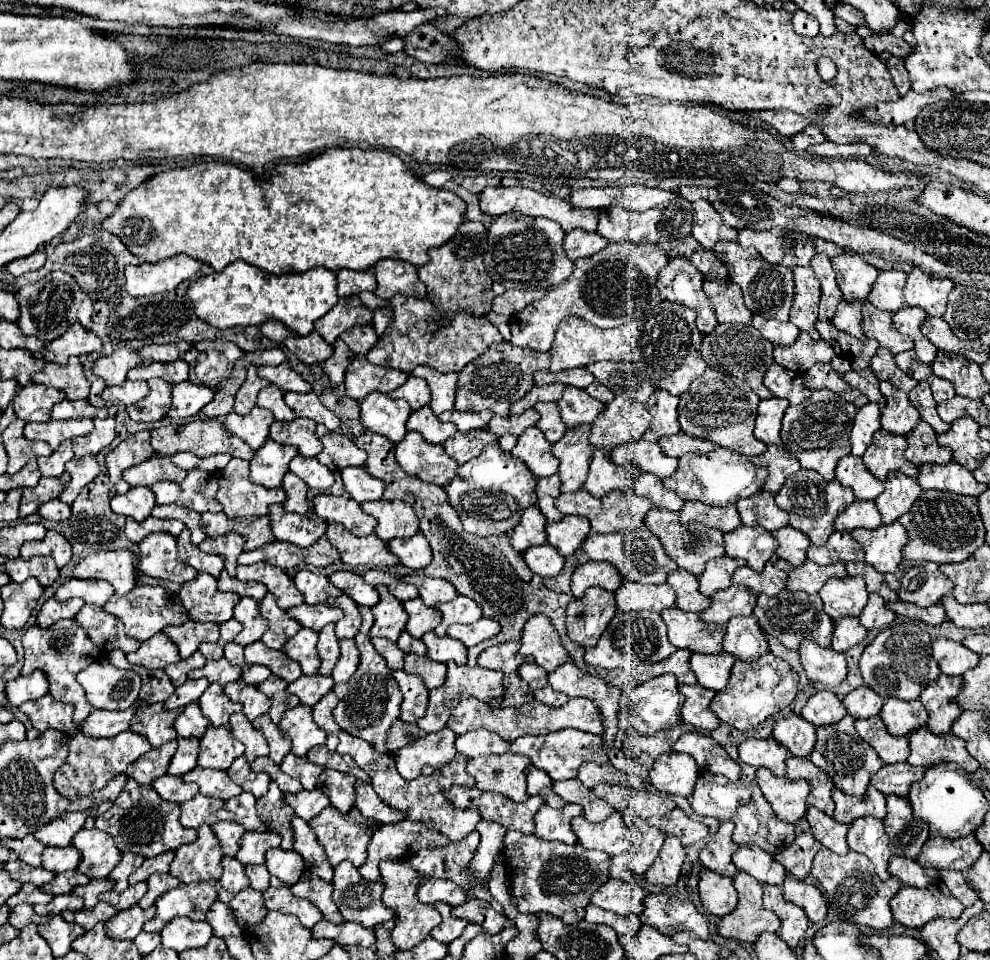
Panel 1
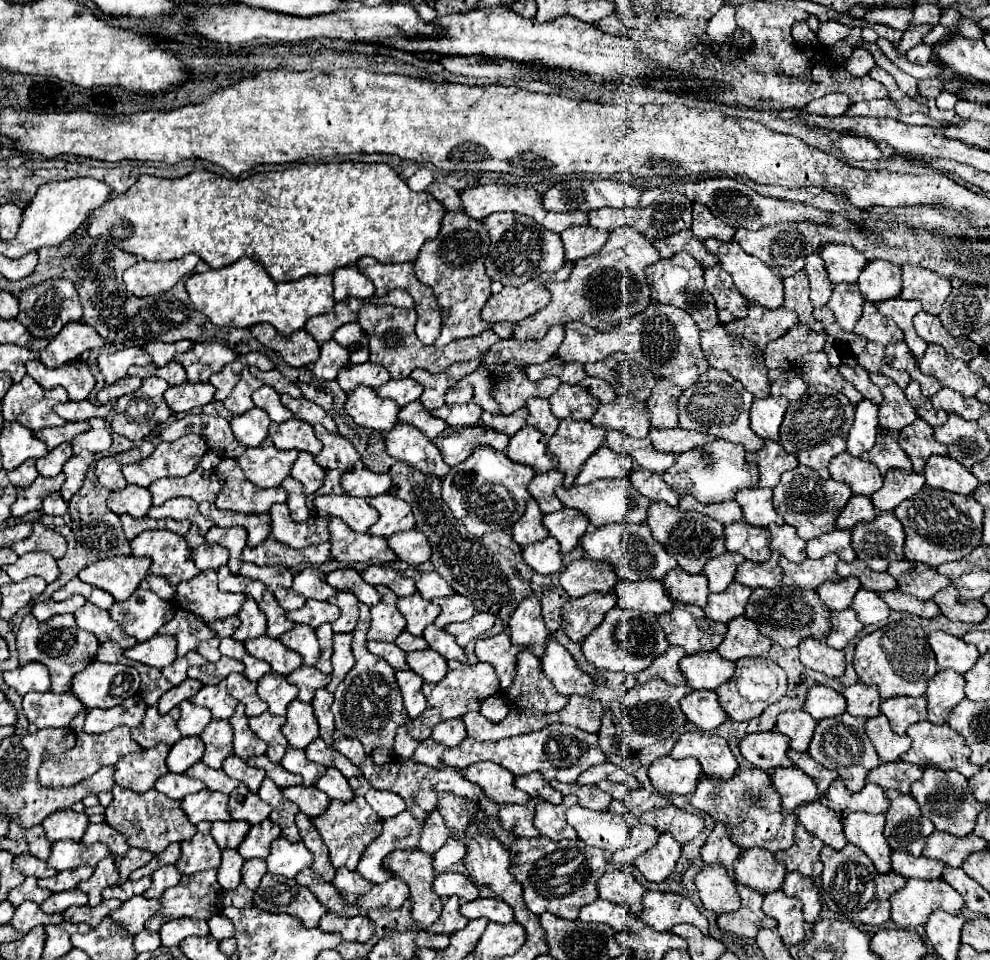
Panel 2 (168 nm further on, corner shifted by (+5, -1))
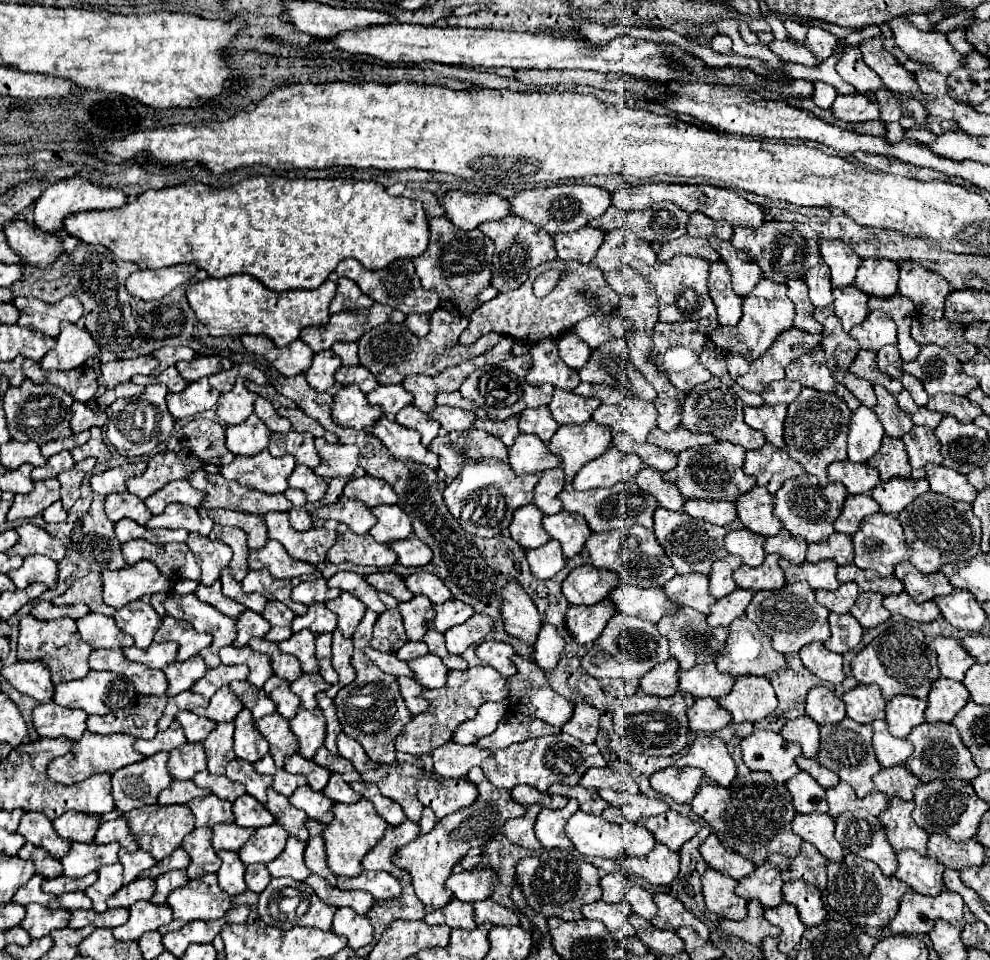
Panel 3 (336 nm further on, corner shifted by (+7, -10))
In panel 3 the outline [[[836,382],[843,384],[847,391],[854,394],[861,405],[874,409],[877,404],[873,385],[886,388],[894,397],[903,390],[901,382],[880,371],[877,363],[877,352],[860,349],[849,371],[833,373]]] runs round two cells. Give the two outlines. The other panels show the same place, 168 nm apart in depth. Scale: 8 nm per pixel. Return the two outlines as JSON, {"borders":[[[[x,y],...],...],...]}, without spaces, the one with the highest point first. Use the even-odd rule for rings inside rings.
{"borders":[[[[860,349],[854,362],[850,364],[849,371],[856,378],[863,378],[873,385],[880,385],[886,388],[886,391],[893,394],[894,397],[903,390],[901,382],[879,370],[877,352],[872,350]]],[[[850,371],[833,373],[833,378],[836,379],[836,382],[843,384],[847,391],[852,392],[861,405],[874,409],[877,398],[874,395],[873,384],[863,378],[856,378]]]]}

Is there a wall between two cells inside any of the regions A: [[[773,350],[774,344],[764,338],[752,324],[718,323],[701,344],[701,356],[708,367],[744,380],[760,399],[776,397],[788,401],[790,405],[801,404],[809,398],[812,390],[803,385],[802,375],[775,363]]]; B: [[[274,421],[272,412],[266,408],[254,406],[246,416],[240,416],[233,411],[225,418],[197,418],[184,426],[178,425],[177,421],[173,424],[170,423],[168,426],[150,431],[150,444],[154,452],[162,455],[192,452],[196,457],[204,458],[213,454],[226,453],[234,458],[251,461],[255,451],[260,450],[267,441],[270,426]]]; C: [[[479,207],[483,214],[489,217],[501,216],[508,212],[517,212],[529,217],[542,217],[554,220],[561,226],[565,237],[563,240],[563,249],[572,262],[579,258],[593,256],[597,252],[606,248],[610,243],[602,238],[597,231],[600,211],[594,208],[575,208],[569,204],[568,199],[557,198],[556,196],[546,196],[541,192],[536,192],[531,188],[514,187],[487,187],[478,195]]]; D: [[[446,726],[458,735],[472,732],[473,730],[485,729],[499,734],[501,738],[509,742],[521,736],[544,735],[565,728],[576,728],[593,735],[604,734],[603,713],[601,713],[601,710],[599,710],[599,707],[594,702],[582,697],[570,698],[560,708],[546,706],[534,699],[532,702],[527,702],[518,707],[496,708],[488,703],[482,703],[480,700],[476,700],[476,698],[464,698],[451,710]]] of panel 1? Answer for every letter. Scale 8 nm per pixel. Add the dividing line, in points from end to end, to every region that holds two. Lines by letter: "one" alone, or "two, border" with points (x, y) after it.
A: two, border (774, 361), (763, 374), (764, 385), (773, 396)
B: two, border (223, 418), (223, 425), (230, 432), (240, 437), (254, 451)
C: two, border (595, 231), (576, 228), (565, 233)
D: one

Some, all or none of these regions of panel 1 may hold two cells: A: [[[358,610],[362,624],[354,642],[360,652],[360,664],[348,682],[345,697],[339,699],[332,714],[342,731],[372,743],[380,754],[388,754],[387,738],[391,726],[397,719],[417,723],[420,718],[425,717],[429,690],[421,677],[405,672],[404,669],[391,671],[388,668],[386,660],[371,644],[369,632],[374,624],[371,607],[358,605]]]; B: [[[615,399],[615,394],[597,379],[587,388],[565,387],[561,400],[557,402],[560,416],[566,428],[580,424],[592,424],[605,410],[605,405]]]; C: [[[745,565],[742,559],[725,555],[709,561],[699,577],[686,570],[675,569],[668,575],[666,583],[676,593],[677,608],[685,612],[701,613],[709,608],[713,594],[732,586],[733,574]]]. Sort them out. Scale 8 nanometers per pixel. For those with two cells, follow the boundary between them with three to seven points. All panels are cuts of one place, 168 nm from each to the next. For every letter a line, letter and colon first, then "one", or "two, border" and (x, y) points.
A: two, border (393, 671), (392, 676), (396, 680), (401, 692), (398, 718)
B: two, border (584, 391), (595, 398), (605, 404)
C: two, border (698, 577), (698, 589), (711, 597)

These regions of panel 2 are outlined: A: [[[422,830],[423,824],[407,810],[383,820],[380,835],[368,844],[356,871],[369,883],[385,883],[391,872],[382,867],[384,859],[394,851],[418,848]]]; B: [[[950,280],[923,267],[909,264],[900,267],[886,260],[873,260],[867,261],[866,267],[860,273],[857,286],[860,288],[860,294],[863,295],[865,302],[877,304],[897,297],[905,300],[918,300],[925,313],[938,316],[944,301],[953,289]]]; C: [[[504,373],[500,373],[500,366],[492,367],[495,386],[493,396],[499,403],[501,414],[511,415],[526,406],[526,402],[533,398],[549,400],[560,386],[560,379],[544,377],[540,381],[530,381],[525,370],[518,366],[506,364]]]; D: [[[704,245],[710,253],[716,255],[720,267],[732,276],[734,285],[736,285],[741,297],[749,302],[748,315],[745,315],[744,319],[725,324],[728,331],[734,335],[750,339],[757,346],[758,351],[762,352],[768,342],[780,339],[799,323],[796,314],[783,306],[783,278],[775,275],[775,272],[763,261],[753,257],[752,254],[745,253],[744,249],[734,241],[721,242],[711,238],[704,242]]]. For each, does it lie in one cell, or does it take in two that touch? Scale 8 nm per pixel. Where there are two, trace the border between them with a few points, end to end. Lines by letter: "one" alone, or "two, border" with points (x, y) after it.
A: one
B: two, border (901, 267), (902, 282), (899, 292), (900, 296)
C: one
D: two, border (749, 303), (757, 302), (769, 309), (782, 306)

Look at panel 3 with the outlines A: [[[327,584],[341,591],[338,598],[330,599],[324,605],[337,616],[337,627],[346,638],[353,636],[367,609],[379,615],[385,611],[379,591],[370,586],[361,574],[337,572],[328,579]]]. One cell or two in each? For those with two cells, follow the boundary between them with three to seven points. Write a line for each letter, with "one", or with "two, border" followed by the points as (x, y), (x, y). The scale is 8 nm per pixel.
A: two, border (341, 591), (349, 591), (367, 608)

